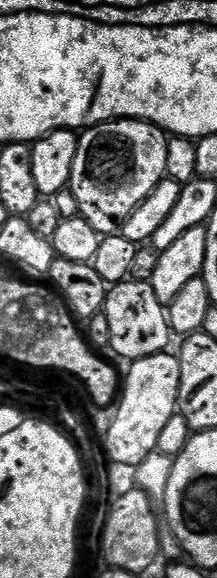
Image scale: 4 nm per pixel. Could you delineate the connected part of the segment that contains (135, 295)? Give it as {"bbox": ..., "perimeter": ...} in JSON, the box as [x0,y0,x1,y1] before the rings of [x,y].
{"bbox":[102,280,174,360],"perimeter":[[[129,280],[115,283],[109,289],[108,298],[104,302],[102,318],[108,321],[108,338],[112,341],[113,352],[120,358],[135,360],[163,354],[174,341],[165,303],[160,302],[158,296],[154,296],[151,282]]]}

